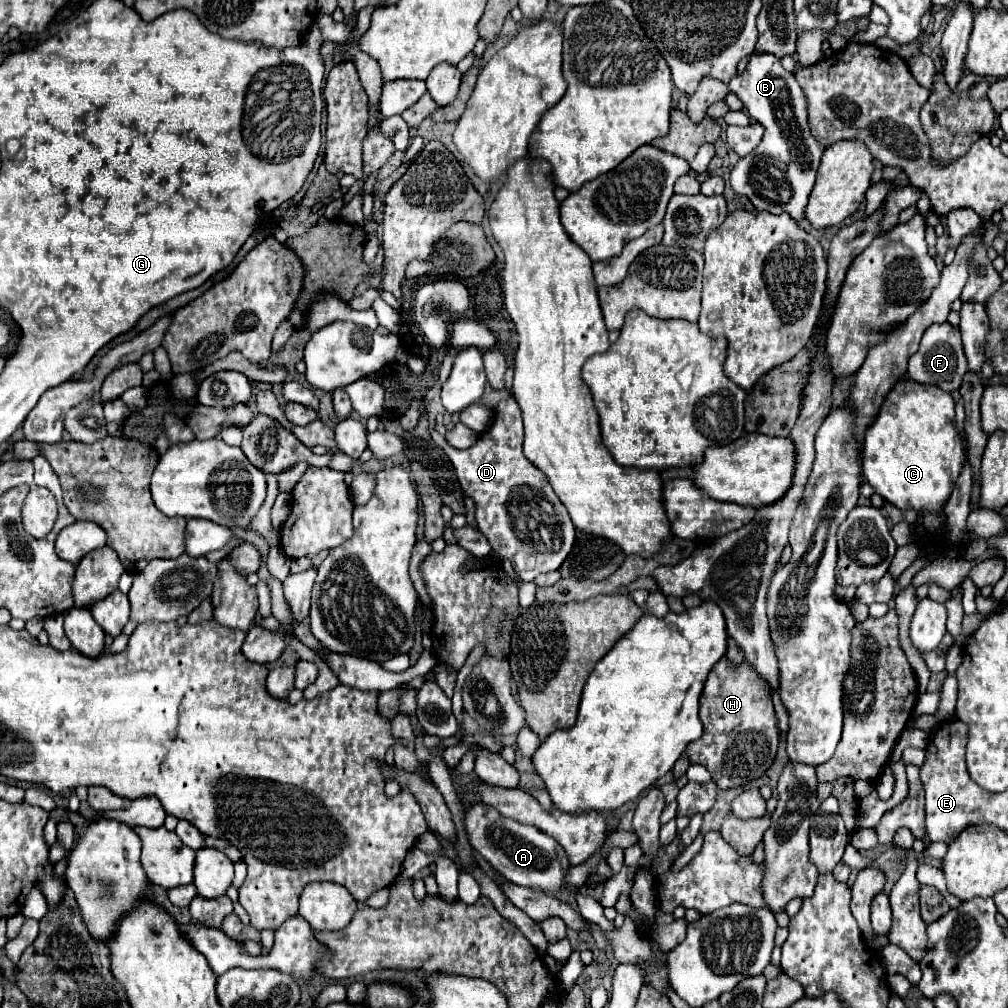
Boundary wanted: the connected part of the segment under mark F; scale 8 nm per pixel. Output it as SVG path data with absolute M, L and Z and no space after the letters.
M948 322L944 324L932 324L932 328L922 336L920 348L916 354L910 356L908 360L908 378L920 384L932 384L942 388L944 392L954 392L960 388L964 374L968 372L966 356L962 350L962 340L960 340L960 330L950 326Z

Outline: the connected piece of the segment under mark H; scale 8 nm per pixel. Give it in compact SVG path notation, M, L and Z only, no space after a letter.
M722 658L714 666L702 694L700 720L704 734L686 752L692 764L702 764L710 770L718 788L738 788L764 776L778 750L776 714L764 680L746 662L732 668L728 658Z

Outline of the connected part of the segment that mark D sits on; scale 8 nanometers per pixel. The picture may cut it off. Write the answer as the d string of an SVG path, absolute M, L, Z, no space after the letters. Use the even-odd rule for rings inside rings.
M512 396L500 400L494 422L484 430L476 444L466 450L442 444L456 468L458 482L474 500L476 522L494 552L510 560L522 580L534 580L542 572L558 570L574 546L574 524L564 504L554 494L548 478L522 454L522 416ZM518 516L518 530L514 520Z

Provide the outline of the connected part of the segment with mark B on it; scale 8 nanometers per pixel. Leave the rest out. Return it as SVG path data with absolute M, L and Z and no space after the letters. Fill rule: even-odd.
M752 54L746 70L742 74L736 74L730 80L728 88L744 102L744 106L748 108L748 114L758 124L764 126L764 138L758 144L758 148L754 148L750 156L744 156L734 164L730 172L732 190L740 196L748 196L758 210L768 210L772 214L788 212L794 220L804 220L804 206L808 204L808 196L814 188L816 170L818 170L824 148L822 144L818 144L818 140L814 140L810 132L807 122L807 100L802 88L798 86L796 78L780 66L780 60L770 54Z

